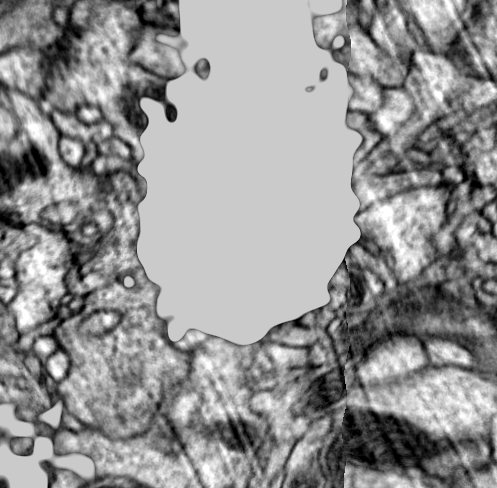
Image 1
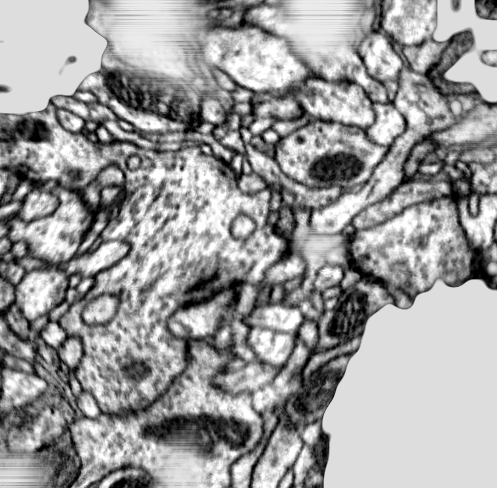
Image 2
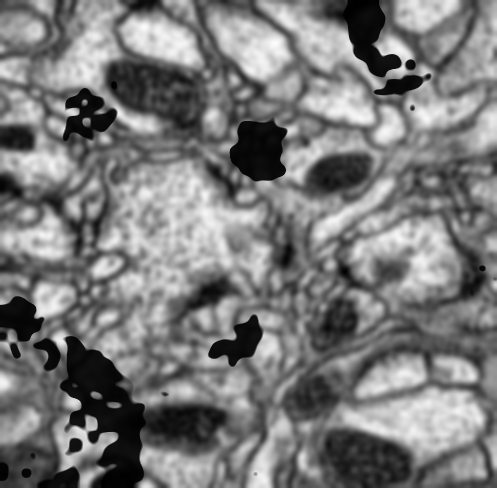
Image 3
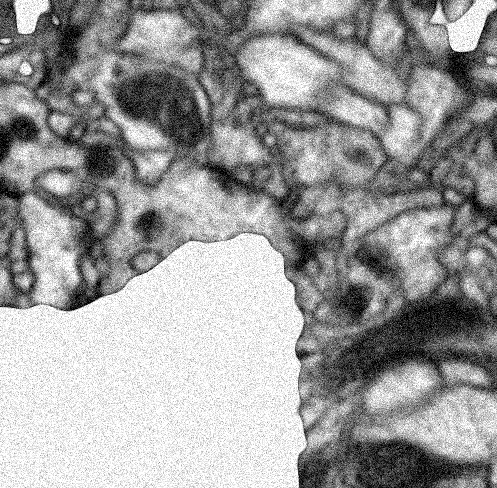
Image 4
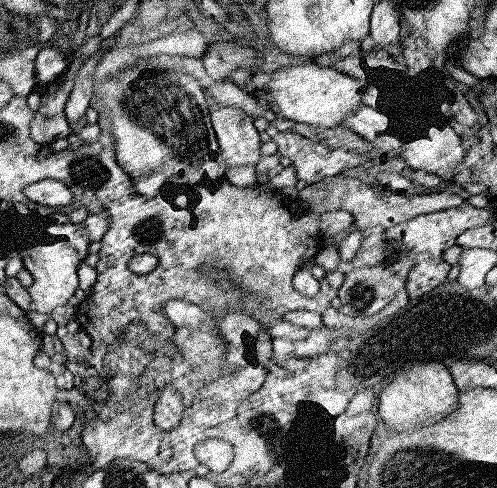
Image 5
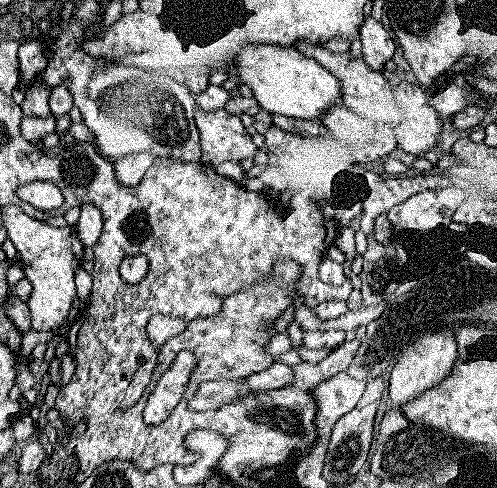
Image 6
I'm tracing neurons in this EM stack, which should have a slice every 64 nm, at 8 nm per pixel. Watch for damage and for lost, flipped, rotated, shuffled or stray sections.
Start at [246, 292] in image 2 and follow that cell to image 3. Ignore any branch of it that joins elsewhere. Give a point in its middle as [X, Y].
[240, 284]

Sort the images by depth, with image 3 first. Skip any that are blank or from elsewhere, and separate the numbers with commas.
3, 2, 1, 4, 6, 5

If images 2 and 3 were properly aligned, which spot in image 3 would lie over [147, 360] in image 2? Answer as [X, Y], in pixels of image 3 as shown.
[151, 356]

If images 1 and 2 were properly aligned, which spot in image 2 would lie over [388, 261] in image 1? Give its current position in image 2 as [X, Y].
[402, 275]

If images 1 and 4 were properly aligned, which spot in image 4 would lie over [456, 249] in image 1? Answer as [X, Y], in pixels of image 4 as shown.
[468, 268]

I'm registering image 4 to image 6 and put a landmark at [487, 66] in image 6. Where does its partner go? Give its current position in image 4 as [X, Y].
[477, 67]

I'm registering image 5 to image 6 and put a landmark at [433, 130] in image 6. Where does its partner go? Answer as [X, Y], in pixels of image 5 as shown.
[438, 139]

